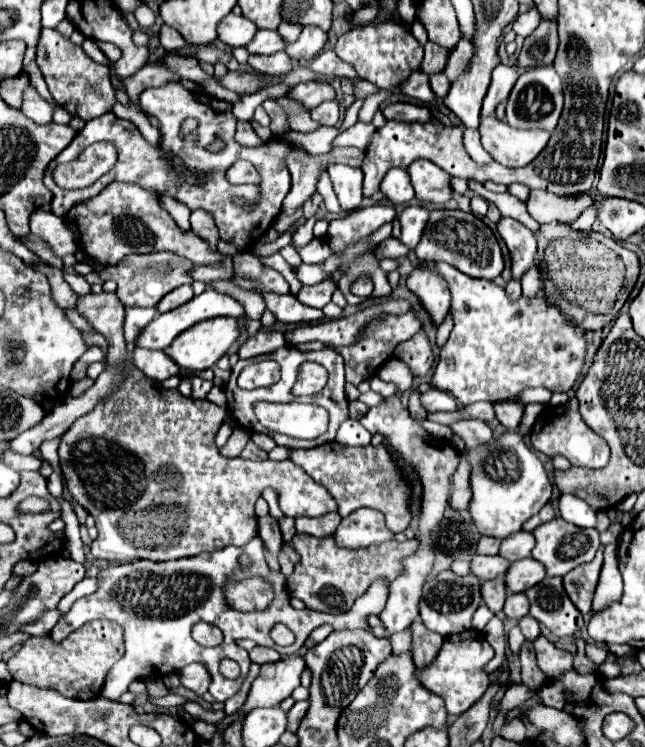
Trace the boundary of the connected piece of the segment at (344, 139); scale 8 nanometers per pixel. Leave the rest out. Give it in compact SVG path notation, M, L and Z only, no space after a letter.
M356 123L348 129L344 129L336 139L334 139L334 147L358 147L358 149L366 149L372 133L376 131L376 127L372 123Z

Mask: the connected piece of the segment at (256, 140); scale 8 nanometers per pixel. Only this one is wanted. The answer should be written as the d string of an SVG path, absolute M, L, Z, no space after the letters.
M238 121L238 129L236 129L234 139L236 139L240 145L246 145L246 147L264 145L264 141L254 133L254 129L250 127L248 121Z

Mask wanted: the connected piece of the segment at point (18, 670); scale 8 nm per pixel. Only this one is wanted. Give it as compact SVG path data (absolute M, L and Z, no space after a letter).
M90 621L76 629L62 643L54 643L48 635L32 637L8 661L8 671L16 681L40 689L56 689L64 697L92 699L100 695L102 684L112 666L124 655L124 631L114 621Z

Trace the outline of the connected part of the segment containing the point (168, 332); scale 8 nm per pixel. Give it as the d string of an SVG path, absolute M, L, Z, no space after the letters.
M206 289L202 295L194 297L186 305L176 307L174 311L168 311L164 315L154 317L152 323L148 323L144 327L144 333L140 333L140 337L136 337L136 345L144 347L144 349L166 349L184 329L188 329L188 327L204 321L204 319L212 319L212 317L236 317L236 319L240 319L244 315L246 315L244 307L234 297L230 297L226 293L218 293L214 289Z

